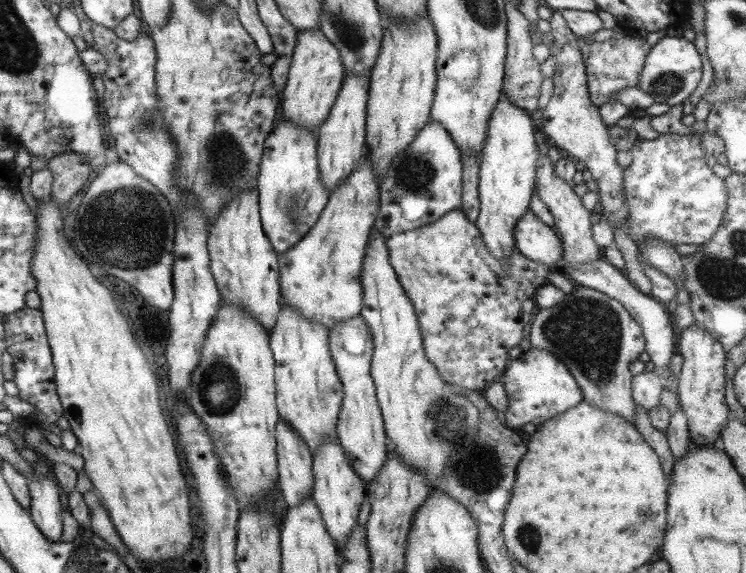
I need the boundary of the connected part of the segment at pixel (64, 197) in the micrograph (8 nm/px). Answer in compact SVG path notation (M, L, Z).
M66 152L53 156L47 167L52 171L52 198L62 207L83 188L93 171L86 155Z

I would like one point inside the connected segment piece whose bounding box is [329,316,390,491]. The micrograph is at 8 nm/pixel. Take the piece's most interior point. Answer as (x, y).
(360, 428)

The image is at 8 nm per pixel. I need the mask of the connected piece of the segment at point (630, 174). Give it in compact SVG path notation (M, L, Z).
M669 133L654 140L638 139L630 148L632 164L625 170L624 194L629 208L628 234L637 246L646 238L662 239L665 243L706 244L724 218L728 192L725 180L718 177L706 163L706 154L700 146L701 136Z

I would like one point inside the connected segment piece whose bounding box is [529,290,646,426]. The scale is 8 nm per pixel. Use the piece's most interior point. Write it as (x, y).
(597, 344)

